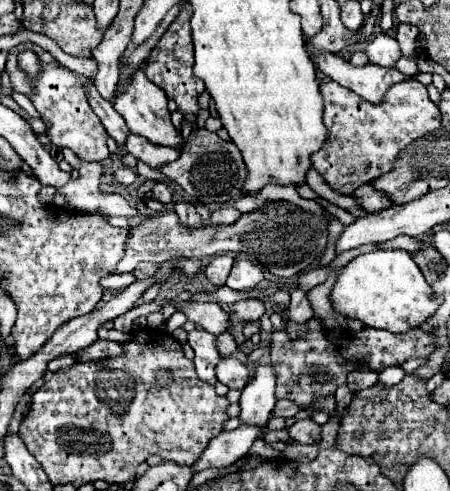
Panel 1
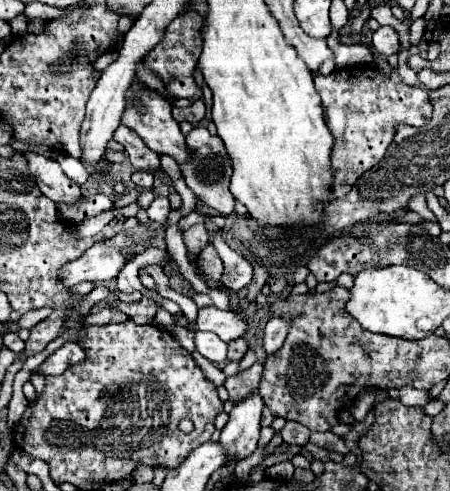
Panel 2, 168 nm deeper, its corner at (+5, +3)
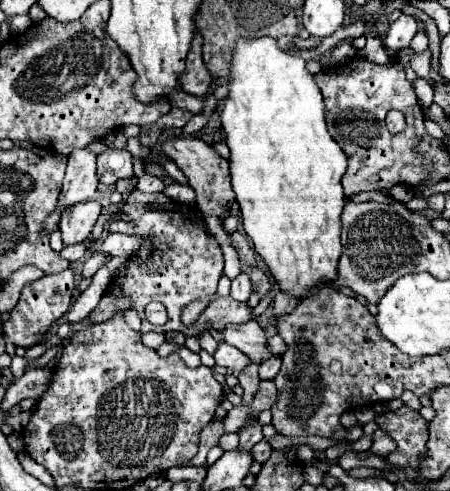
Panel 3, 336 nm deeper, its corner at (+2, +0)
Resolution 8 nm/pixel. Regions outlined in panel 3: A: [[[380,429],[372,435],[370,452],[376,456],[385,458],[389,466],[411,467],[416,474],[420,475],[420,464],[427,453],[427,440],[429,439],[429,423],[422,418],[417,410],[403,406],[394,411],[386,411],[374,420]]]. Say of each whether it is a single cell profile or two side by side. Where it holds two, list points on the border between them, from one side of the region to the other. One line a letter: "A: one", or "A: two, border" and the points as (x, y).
A: two, border (380, 428), (394, 441), (396, 446), (385, 458)

